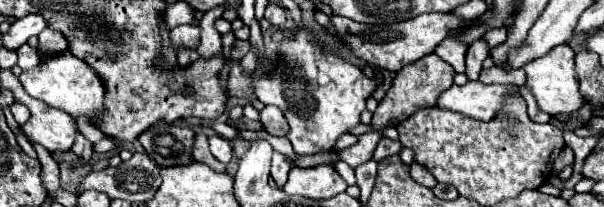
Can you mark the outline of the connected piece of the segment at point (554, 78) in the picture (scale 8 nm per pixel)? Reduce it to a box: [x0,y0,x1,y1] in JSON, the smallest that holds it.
[523,43,585,115]

